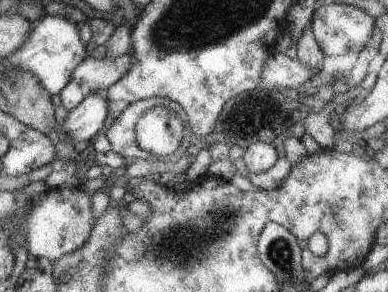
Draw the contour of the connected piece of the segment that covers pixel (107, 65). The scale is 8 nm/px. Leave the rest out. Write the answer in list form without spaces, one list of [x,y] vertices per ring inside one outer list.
[[[134,49],[116,59],[94,59],[88,57],[72,71],[71,81],[76,81],[80,87],[89,93],[106,94],[111,85],[121,79],[129,70]]]

